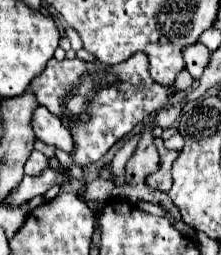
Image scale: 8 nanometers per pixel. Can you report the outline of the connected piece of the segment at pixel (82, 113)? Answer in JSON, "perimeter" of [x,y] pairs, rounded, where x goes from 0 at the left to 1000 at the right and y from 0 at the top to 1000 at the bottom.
{"perimeter":[[[620,204],[575,243],[520,259],[385,243],[357,227],[231,227],[213,267],[149,306],[131,353],[149,353],[186,416],[204,416],[231,447],[258,447],[294,494],[312,486],[312,510],[348,557],[348,588],[321,612],[357,651],[457,627],[529,549],[584,525],[674,447],[774,400],[765,345],[692,322],[674,298],[674,235],[647,204]]]}

